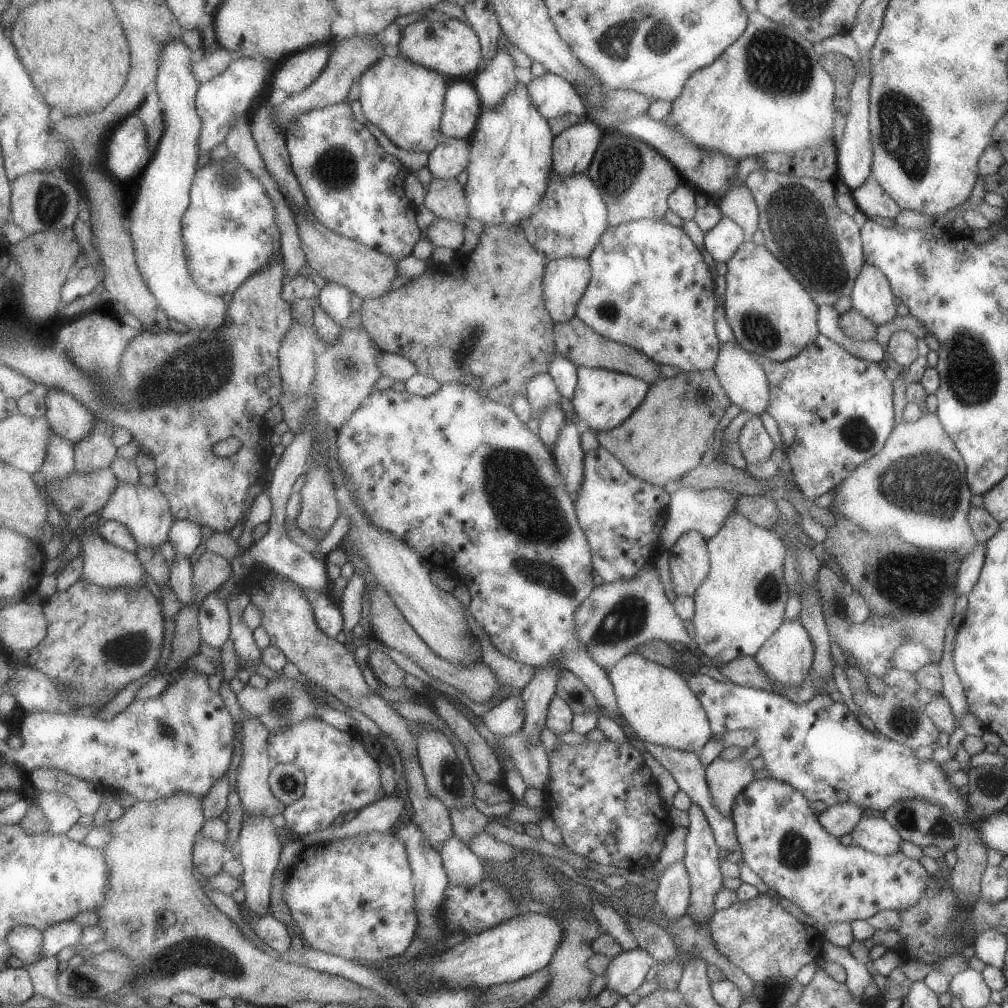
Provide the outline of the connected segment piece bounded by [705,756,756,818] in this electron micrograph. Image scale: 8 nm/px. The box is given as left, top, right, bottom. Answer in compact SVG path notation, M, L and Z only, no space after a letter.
M718 756L705 768L706 780L715 807L727 817L731 818L732 807L738 793L754 780L756 771L750 762L742 757L726 760Z

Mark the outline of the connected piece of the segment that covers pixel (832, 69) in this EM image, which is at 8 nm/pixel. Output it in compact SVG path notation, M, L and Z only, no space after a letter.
M825 53L820 56L819 61L821 65L828 71L828 74L832 77L832 80L835 84L835 109L842 114L846 115L849 111L849 94L852 88L852 85L855 81L855 76L857 75L857 69L855 62L843 55L842 53Z

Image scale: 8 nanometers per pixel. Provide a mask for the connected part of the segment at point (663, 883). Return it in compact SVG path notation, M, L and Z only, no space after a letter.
M684 862L669 866L660 878L656 906L659 912L670 921L679 921L687 914L691 897L691 880Z

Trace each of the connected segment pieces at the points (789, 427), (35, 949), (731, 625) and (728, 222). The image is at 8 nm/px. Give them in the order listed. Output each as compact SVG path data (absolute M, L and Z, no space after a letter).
M822 333L812 344L784 362L773 361L762 355L753 354L753 357L769 380L771 399L767 411L779 426L791 474L804 499L813 500L834 490L860 464L884 448L895 427L893 386L886 376L884 364L868 362L850 354L832 335Z
M31 926L18 927L11 932L8 940L15 950L15 956L26 965L33 965L44 959L45 932L43 929Z
M732 511L730 516L726 519L726 522L721 526L721 529L712 537L707 540L707 549L709 552L710 559L710 572L708 576L702 581L702 584L696 589L693 594L693 599L695 600L695 615L692 619L692 624L694 624L695 634L692 640L696 642L698 648L707 654L716 665L721 663L727 663L731 660L755 654L762 648L762 645L780 628L780 625L784 621L784 610L786 608L786 602L788 602L789 586L785 581L785 560L787 557L787 548L783 543L782 539L772 531L772 529L767 529L753 522L750 522L745 516L740 513Z
M723 216L712 230L705 232L703 244L714 260L727 262L746 240L742 228L732 219Z

